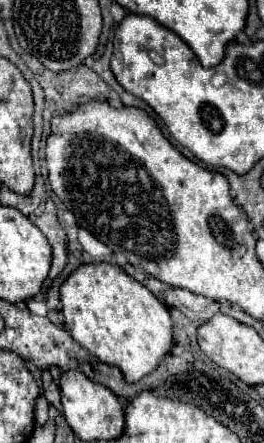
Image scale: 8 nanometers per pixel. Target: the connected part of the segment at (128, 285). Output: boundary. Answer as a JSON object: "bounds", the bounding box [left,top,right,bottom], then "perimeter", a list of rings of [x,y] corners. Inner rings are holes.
{"bounds":[59,263,173,383],"perimeter":[[[111,263],[79,265],[59,289],[63,327],[99,361],[115,365],[129,383],[145,377],[173,347],[169,309],[141,283]]]}

